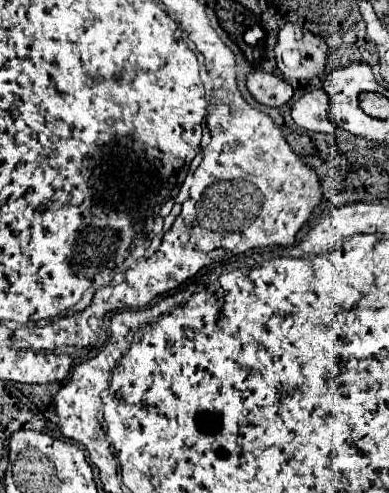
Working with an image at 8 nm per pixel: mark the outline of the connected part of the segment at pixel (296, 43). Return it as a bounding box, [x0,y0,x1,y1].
[276,24,328,80]

